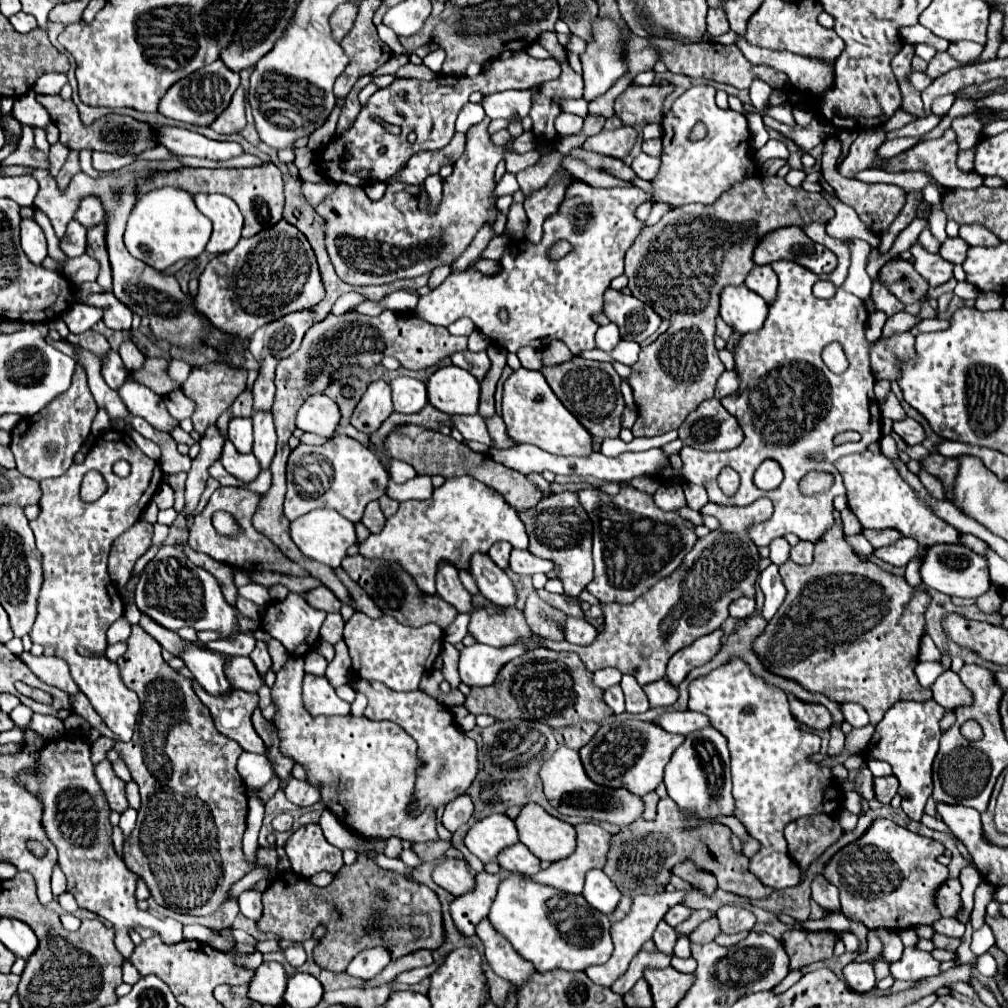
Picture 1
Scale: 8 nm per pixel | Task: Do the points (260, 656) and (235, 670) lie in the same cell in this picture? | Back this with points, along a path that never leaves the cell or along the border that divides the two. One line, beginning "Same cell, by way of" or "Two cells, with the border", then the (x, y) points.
Two cells, with the border (249, 657), (251, 658), (252, 663), (257, 667), (257, 670), (260, 672), (260, 675), (264, 675)

